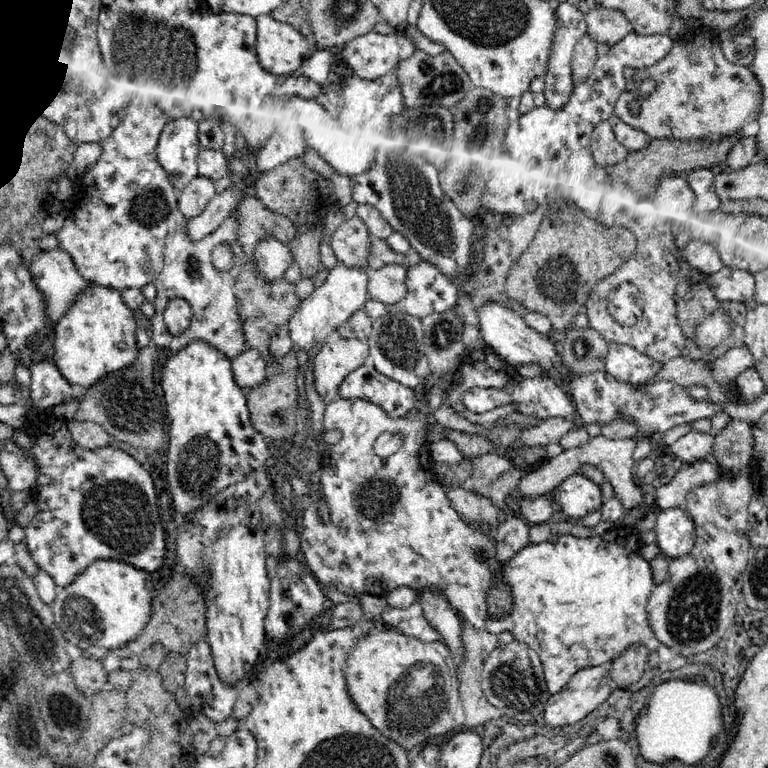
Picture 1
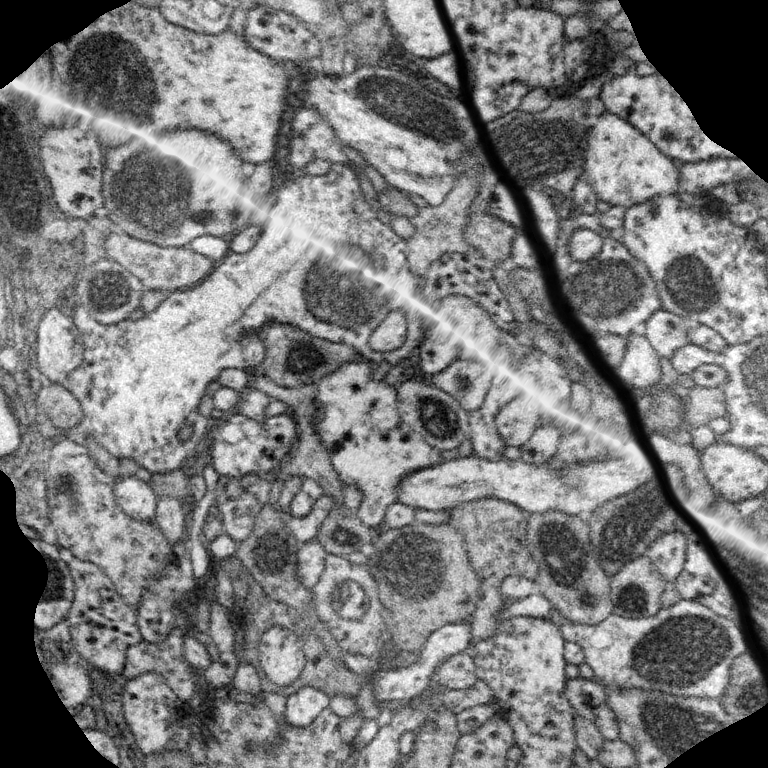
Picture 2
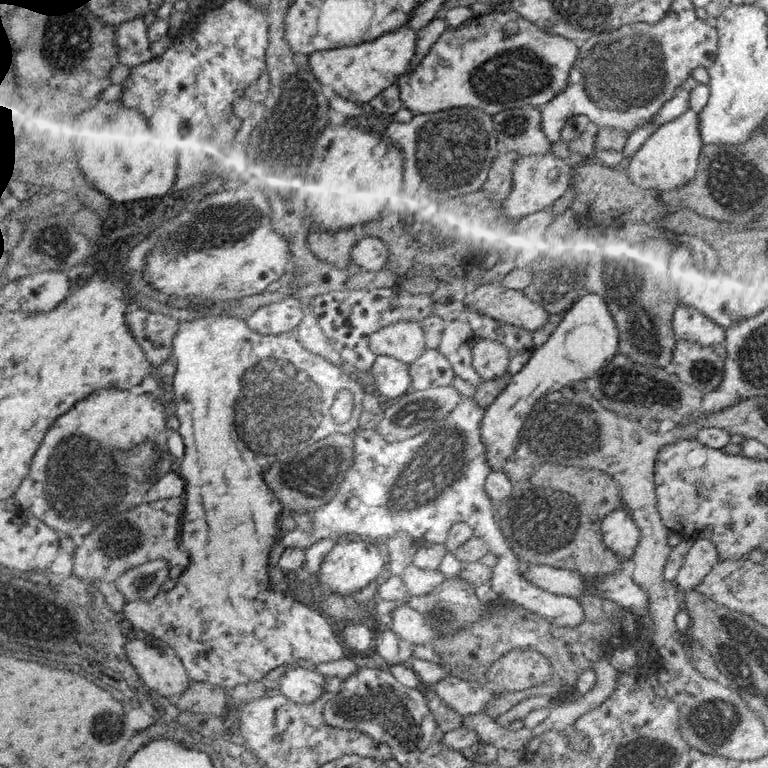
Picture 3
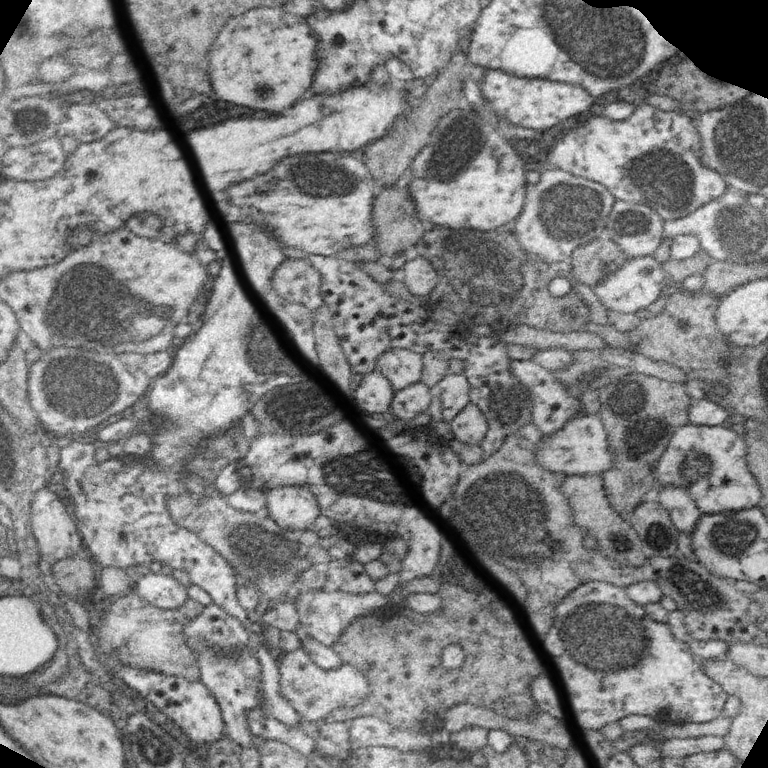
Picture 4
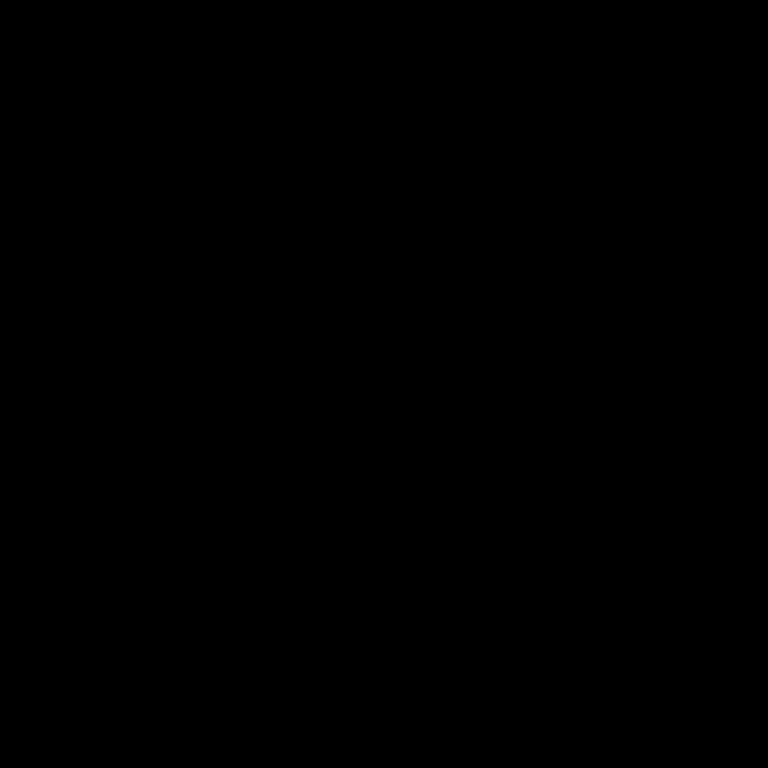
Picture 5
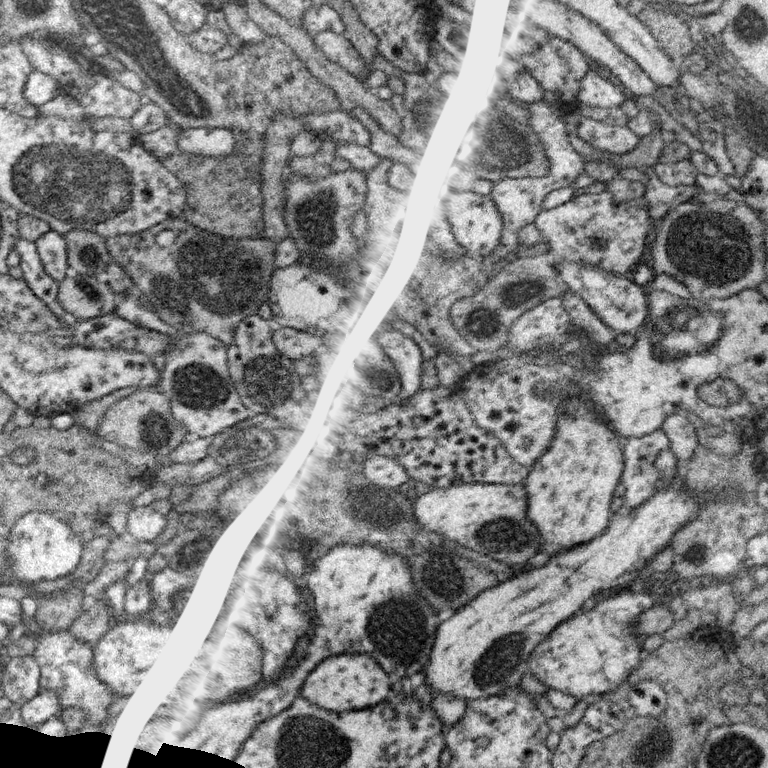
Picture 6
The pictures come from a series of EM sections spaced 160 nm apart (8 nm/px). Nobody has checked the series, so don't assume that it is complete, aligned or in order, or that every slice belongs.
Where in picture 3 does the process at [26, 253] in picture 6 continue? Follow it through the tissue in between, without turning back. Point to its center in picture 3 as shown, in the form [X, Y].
[689, 325]

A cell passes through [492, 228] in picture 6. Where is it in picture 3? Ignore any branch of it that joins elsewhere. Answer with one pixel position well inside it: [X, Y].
[351, 566]

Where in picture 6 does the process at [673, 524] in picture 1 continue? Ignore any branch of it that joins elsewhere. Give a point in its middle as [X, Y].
[596, 89]

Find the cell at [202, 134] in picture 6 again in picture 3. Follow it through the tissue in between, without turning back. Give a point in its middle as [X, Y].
[620, 534]

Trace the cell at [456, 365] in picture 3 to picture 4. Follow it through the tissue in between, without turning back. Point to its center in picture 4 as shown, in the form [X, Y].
[454, 395]

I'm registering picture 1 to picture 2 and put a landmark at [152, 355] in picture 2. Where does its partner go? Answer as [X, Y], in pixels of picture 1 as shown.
[537, 614]

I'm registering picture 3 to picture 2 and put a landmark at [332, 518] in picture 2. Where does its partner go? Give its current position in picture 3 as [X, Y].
[454, 549]

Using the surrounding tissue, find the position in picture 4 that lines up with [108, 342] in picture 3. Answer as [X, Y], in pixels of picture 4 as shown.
[174, 202]

